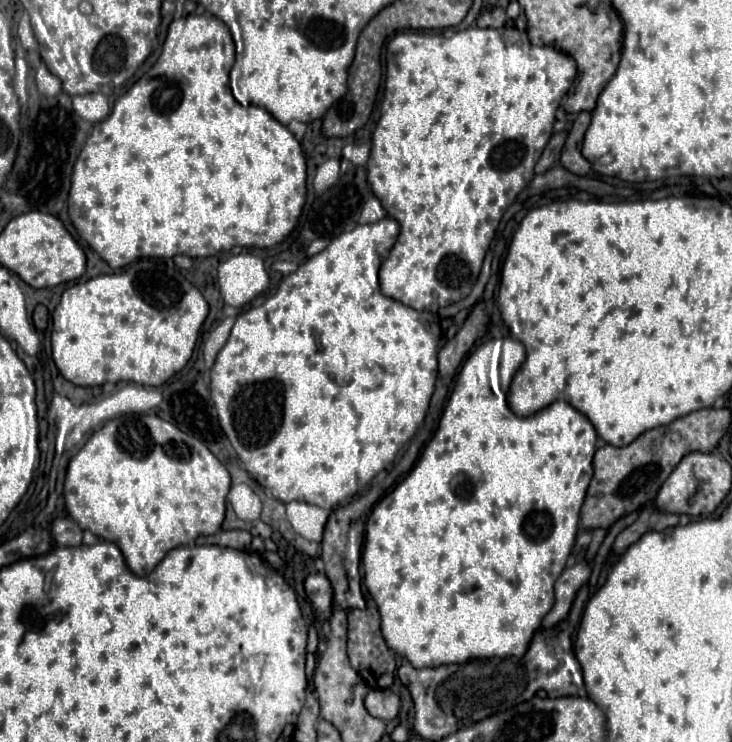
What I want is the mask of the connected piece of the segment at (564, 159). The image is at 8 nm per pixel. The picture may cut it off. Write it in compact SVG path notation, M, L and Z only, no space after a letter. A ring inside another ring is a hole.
M582 111L582 113L578 113L578 117L576 117L576 121L572 123L572 129L570 129L570 133L568 133L568 139L566 139L566 145L564 145L564 149L562 149L562 157L560 157L560 163L568 169L568 171L572 171L572 173L576 173L576 175L586 175L586 173L590 173L590 163L582 157L582 153L580 153L580 145L582 145L582 137L584 137L584 133L586 133L586 129L588 129L588 125L590 125L590 111Z

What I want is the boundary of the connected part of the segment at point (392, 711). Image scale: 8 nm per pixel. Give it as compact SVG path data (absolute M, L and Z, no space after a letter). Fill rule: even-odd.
M370 689L364 705L370 715L382 721L392 721L400 711L400 697L390 689Z

